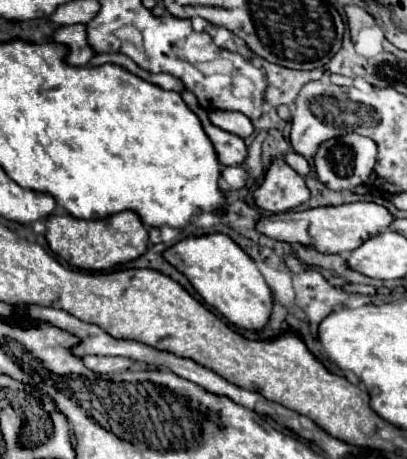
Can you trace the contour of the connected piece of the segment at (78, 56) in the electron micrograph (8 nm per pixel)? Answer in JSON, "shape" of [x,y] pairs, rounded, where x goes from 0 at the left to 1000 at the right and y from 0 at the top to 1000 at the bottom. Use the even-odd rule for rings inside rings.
{"shape":[[[209,54],[145,59],[130,72],[125,89],[165,102],[165,120],[160,120],[160,137],[165,142],[209,146],[229,124],[229,111],[219,111],[219,94],[209,85]]]}

